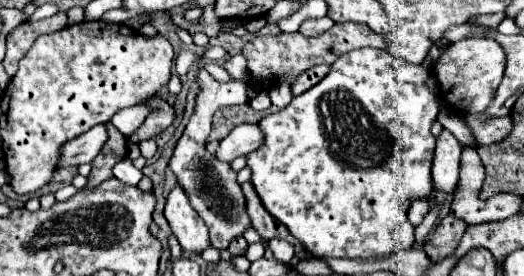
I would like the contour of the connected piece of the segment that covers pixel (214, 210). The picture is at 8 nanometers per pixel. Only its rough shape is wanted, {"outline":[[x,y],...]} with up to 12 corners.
{"outline":[[194,116],[168,168],[216,250],[252,226],[228,162],[194,140]]}

